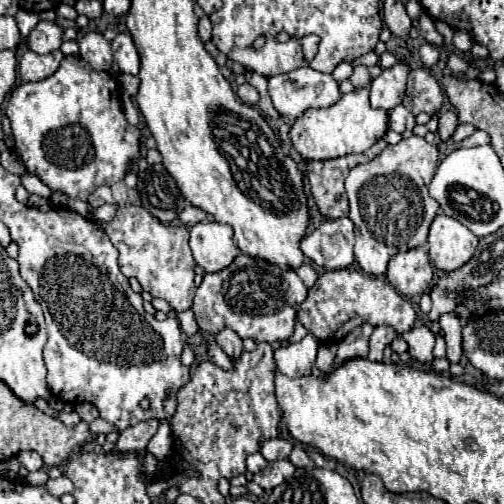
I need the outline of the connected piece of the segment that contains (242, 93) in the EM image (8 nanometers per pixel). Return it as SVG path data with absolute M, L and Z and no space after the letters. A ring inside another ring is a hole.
M243 84L243 86L239 86L237 94L239 94L239 98L241 98L245 104L255 106L255 104L259 102L259 92L257 92L251 84Z

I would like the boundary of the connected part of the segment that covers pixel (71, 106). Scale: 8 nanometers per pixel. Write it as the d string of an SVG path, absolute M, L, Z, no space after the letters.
M65 56L53 76L17 86L7 104L7 118L11 120L15 138L13 150L23 160L27 172L39 176L51 190L65 192L71 198L87 200L97 186L113 186L115 182L121 182L139 160L141 132L123 116L117 82L107 72L93 70L81 56Z

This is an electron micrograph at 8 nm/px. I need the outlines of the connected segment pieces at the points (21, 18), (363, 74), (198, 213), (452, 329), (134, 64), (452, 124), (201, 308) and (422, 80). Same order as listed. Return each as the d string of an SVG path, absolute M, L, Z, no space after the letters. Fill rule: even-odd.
M20 9L18 11L15 19L17 20L22 39L26 39L26 37L39 22L38 14L35 14L33 12L27 12L27 10L24 9Z
M355 66L355 68L353 68L353 76L351 76L349 80L351 80L351 84L353 84L355 88L361 88L361 86L367 86L371 78L369 78L365 66Z
M187 206L187 208L179 214L179 220L181 220L183 224L187 224L187 226L193 226L193 224L197 224L197 222L211 220L211 216L209 216L209 212L205 212L205 210L197 208L197 206Z
M457 312L443 314L439 318L439 326L443 330L443 338L447 342L447 360L449 362L459 362L461 360L461 328L463 320L457 316Z
M129 32L117 34L115 40L111 42L111 48L113 48L113 56L115 56L115 62L119 64L121 72L135 76L139 72L139 54L137 54L131 34Z
M443 112L441 116L439 116L439 130L437 130L437 134L439 134L439 138L445 142L445 140L449 140L451 136L453 136L453 132L455 132L455 128L459 126L459 122L457 122L457 114L455 112Z
M239 254L225 270L203 276L201 286L195 292L193 312L195 312L195 320L197 320L201 332L215 334L227 324L241 338L253 338L255 342L269 342L271 344L277 340L279 342L287 340L293 334L295 310L305 298L307 298L307 286L303 284L303 280L297 276L295 270L283 270L283 268L277 268L275 264L269 264L267 260Z
M429 68L411 70L407 80L407 94L403 100L405 108L415 116L419 112L437 114L441 108L441 102L443 102L441 88L433 78L433 74L429 72Z

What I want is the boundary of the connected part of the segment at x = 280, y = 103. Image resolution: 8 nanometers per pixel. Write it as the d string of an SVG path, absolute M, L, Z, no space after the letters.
M297 68L287 74L271 76L269 94L275 110L287 120L295 120L307 108L327 108L341 96L339 84L331 74L311 68Z

